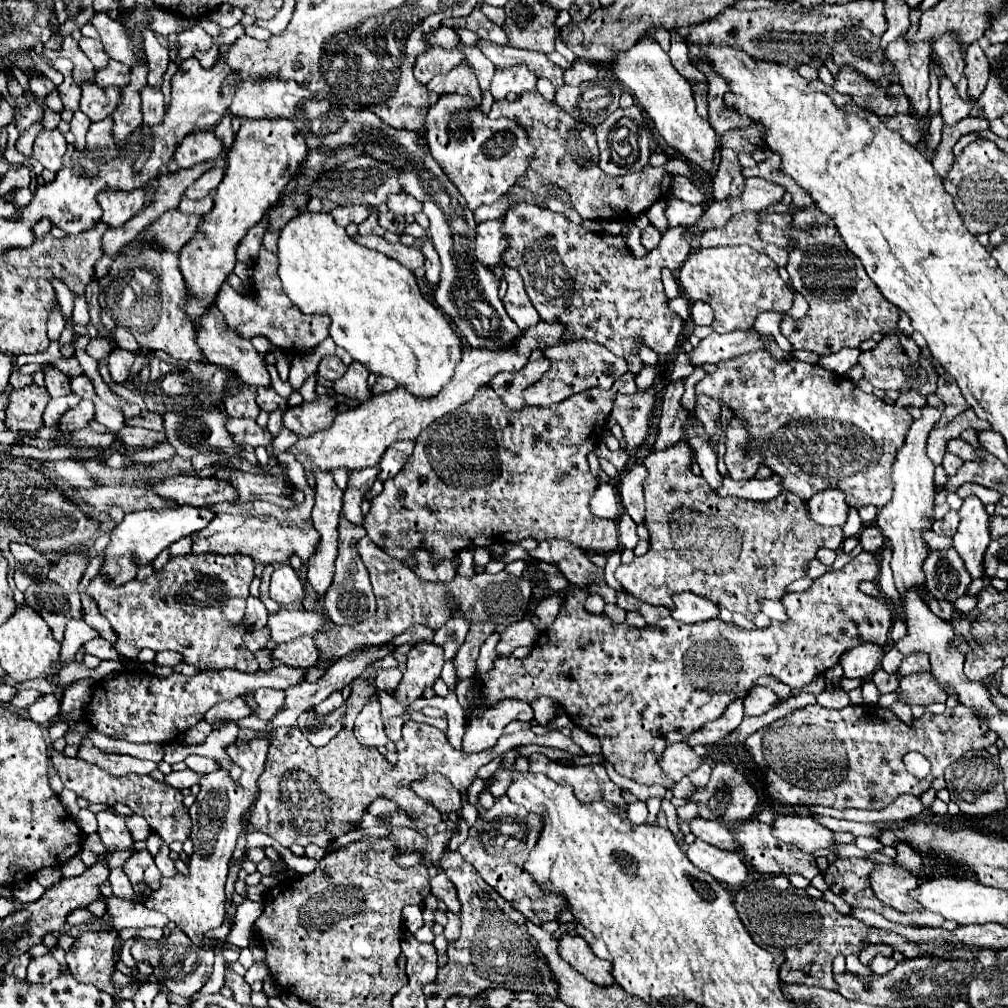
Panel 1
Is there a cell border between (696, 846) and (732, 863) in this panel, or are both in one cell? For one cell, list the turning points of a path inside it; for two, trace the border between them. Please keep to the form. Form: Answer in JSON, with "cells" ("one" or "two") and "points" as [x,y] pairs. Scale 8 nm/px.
{"cells":"one","points":[[712,863]]}

